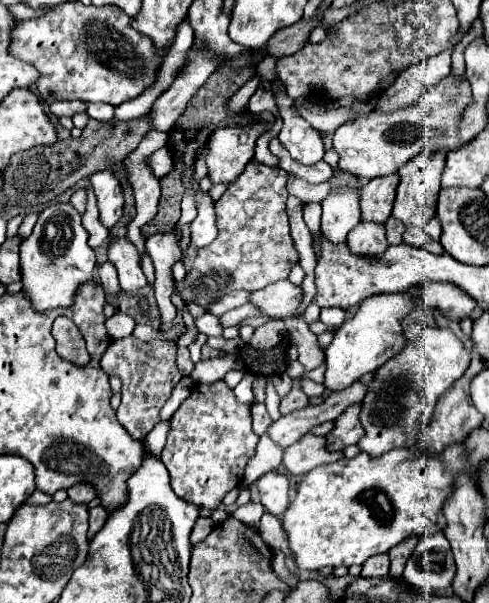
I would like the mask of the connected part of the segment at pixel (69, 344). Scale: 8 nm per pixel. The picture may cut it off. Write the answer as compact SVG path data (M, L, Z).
M59 317L53 323L53 337L57 341L57 353L63 359L77 365L85 365L89 361L89 353L85 351L85 341L79 329L67 317Z

